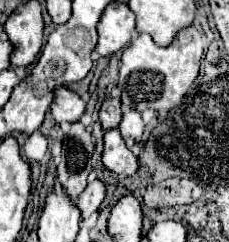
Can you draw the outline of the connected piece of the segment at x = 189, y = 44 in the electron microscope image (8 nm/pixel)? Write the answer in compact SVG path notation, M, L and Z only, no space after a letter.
M185 27L173 39L171 45L159 47L147 33L141 33L121 55L119 69L119 91L123 111L127 109L153 109L153 111L169 111L181 103L193 81L199 73L199 63L203 55L203 37L195 27Z

